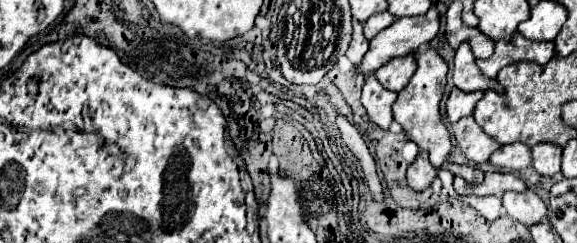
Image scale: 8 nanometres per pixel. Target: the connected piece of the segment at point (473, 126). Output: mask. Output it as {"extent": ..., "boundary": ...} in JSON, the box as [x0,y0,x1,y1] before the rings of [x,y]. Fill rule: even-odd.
{"extent":[451,117,501,163],"boundary":[[[463,117],[453,123],[451,133],[463,155],[473,163],[485,163],[489,155],[501,147],[495,139],[485,135],[485,131],[475,123],[473,117]]]}

